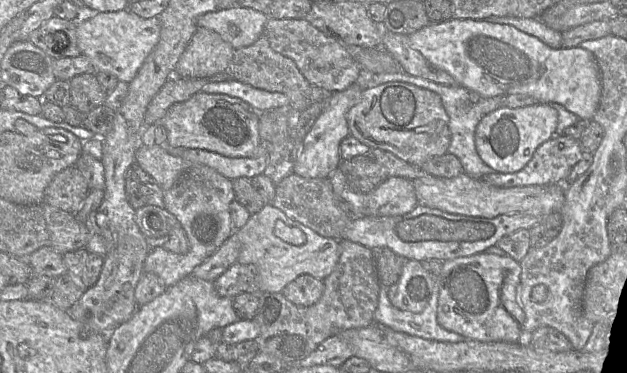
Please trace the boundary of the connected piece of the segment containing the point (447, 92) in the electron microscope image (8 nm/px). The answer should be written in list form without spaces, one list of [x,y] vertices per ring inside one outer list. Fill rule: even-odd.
[[[403,70],[377,74],[368,71],[360,71],[360,75],[356,83],[360,84],[363,88],[368,88],[393,81],[413,84],[435,92],[441,97],[443,106],[449,116],[451,142],[448,152],[452,153],[460,160],[464,172],[467,175],[475,178],[482,178],[484,175],[495,171],[480,158],[475,144],[475,132],[478,124],[485,115],[503,106],[505,97],[481,97],[478,93],[475,93],[462,86],[448,86],[439,84],[422,77],[413,76]]]

